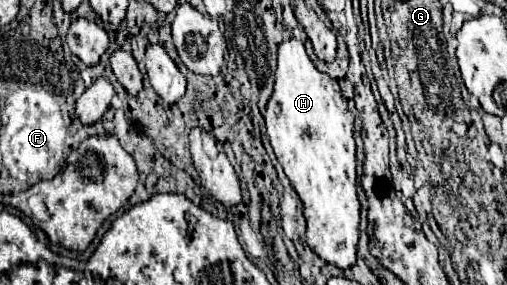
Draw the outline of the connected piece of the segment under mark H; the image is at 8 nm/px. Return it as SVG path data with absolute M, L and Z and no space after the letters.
M290 38L278 44L278 68L274 74L274 90L266 106L266 134L274 148L274 154L284 168L292 188L304 204L304 218L308 224L308 246L326 262L338 268L350 268L356 262L358 226L360 226L360 202L356 196L356 144L352 136L354 116L348 110L346 98L336 88L336 82L322 74L310 60L304 42Z

